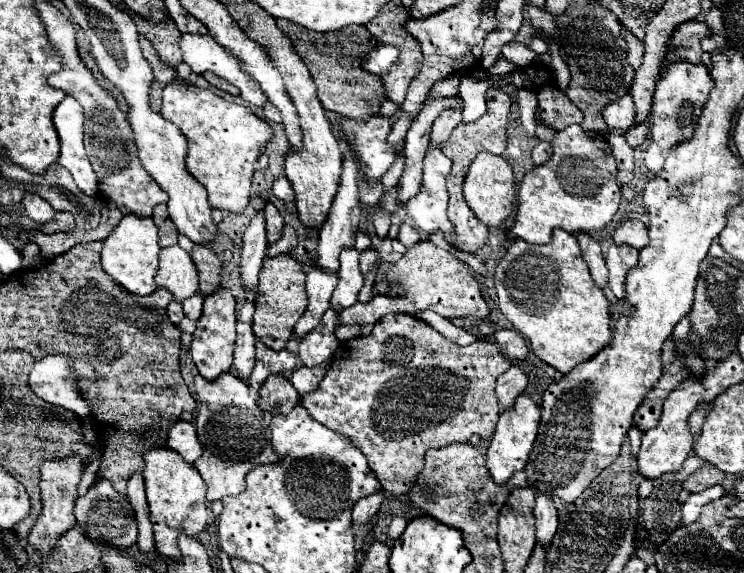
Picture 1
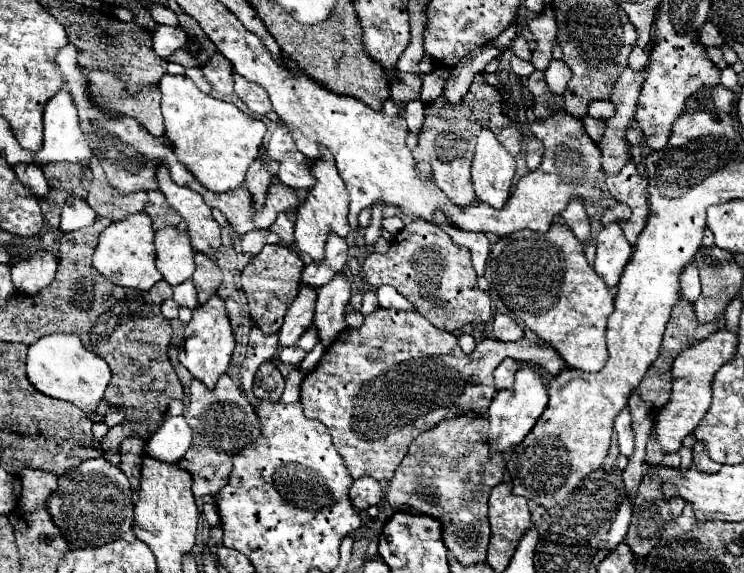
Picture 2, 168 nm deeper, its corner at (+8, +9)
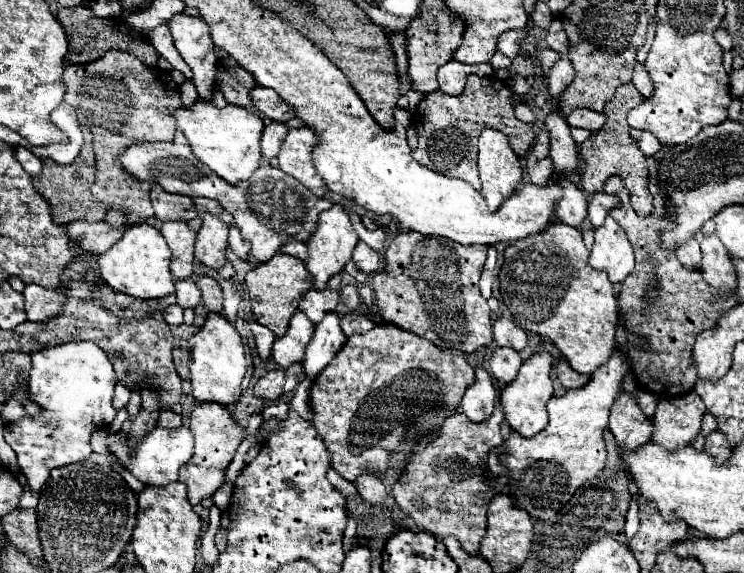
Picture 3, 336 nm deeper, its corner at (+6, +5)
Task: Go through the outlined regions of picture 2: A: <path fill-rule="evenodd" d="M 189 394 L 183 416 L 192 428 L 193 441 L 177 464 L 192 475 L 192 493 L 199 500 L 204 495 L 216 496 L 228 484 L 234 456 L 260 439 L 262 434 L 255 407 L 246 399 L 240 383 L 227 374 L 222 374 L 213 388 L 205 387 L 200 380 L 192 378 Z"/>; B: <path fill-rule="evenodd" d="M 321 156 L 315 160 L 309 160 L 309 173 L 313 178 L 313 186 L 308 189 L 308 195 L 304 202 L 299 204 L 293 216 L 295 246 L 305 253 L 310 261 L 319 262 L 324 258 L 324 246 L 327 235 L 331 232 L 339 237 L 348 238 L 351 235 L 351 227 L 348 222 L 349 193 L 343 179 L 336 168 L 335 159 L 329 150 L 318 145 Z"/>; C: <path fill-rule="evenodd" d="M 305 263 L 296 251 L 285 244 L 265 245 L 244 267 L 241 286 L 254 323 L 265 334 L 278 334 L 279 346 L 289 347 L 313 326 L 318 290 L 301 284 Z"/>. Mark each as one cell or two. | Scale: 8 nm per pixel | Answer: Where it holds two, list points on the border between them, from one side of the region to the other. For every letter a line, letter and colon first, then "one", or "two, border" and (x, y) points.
A: one
B: one
C: two, border (301, 284), (297, 294), (284, 313), (278, 333)

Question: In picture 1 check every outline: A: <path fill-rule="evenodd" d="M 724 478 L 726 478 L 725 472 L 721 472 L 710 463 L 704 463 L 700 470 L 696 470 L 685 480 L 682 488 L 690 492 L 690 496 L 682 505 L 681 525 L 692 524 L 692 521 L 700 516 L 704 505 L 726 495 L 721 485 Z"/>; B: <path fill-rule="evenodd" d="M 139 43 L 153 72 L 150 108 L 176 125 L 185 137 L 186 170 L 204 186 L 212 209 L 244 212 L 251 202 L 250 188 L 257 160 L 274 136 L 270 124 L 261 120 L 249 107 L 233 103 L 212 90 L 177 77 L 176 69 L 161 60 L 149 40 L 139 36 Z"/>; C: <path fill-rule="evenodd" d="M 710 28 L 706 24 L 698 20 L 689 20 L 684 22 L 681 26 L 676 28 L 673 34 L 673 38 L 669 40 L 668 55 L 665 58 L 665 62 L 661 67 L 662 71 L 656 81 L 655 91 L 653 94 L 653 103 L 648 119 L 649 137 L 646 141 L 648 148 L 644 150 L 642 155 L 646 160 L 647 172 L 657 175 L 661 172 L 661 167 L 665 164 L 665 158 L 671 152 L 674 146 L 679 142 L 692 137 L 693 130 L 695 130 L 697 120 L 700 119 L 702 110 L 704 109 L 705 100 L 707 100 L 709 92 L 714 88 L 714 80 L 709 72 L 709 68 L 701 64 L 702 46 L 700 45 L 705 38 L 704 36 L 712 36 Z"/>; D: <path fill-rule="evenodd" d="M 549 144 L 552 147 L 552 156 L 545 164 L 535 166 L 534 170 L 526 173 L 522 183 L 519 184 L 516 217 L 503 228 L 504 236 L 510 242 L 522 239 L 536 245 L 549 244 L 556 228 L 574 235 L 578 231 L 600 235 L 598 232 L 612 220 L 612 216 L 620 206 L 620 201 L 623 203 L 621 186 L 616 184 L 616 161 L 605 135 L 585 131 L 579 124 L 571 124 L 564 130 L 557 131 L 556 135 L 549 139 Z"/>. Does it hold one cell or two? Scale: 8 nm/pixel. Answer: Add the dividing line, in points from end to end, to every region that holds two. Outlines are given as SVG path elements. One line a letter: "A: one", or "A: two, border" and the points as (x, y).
A: two, border (720, 485), (715, 483), (710, 487), (690, 493)
B: two, border (176, 78), (172, 79), (161, 91), (160, 112)
C: two, border (700, 63), (679, 58), (673, 60), (662, 70)
D: one

